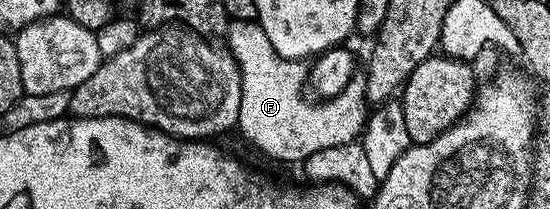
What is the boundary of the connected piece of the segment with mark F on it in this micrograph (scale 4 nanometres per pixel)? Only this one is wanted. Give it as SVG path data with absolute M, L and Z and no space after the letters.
M230 20L224 40L238 63L242 83L237 129L268 157L300 164L314 152L361 137L368 115L365 79L354 78L338 96L309 104L302 97L308 88L307 65L276 54L257 20Z

